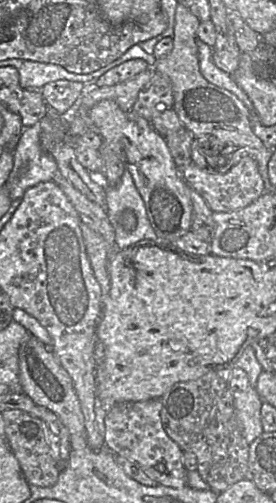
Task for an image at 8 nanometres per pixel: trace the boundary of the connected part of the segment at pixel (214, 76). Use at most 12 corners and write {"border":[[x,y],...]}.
{"border":[[197,39],[199,69],[211,84],[233,93],[256,113],[232,75],[212,60],[211,46]]}

